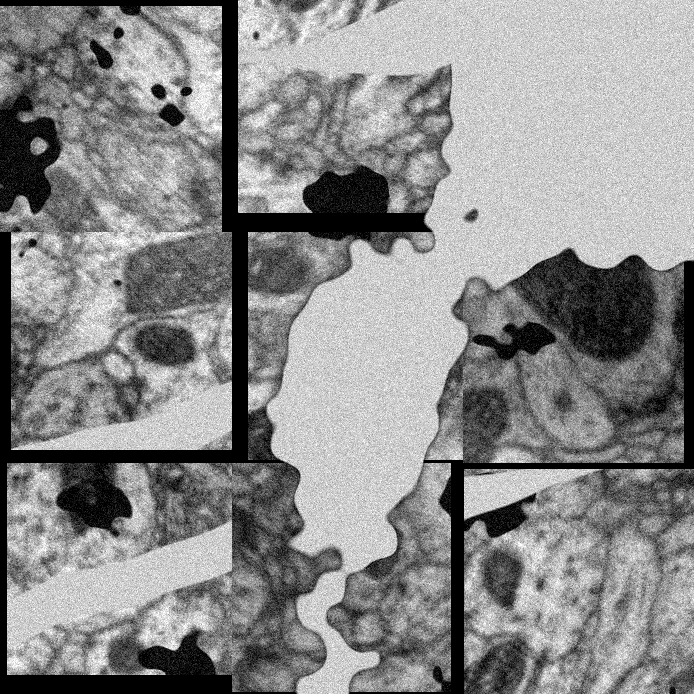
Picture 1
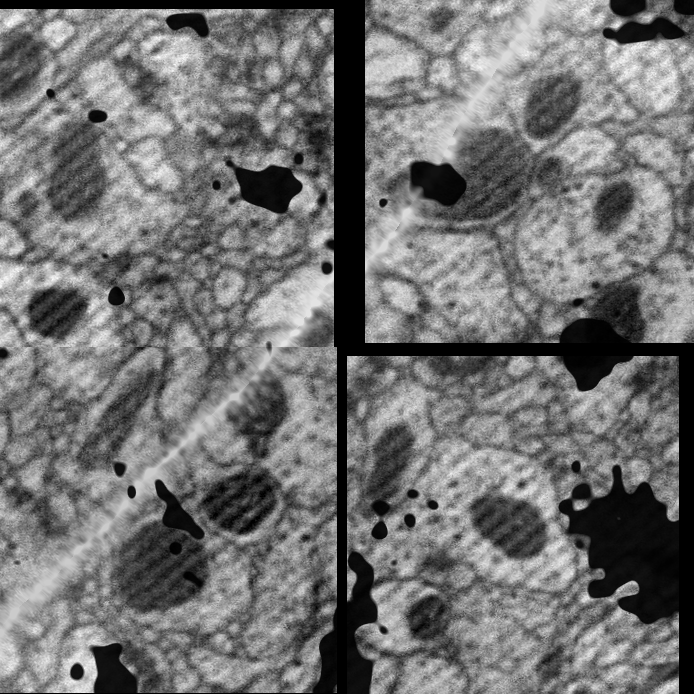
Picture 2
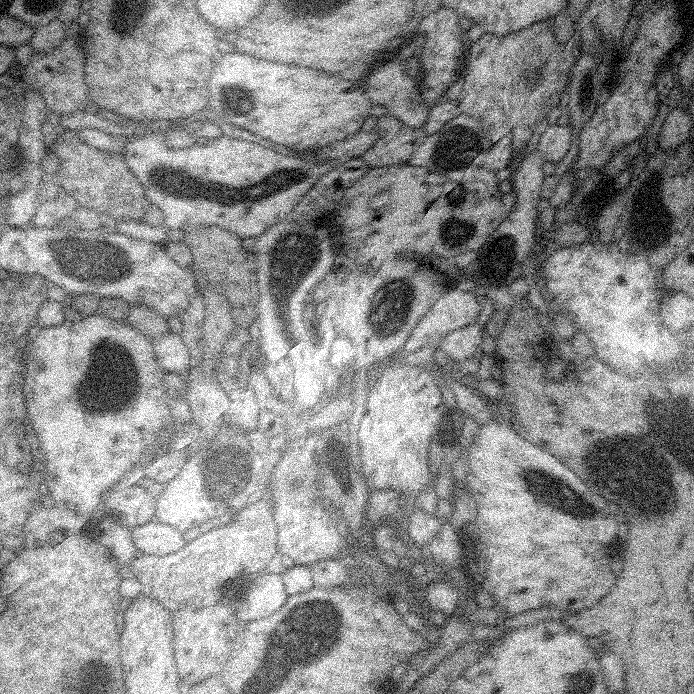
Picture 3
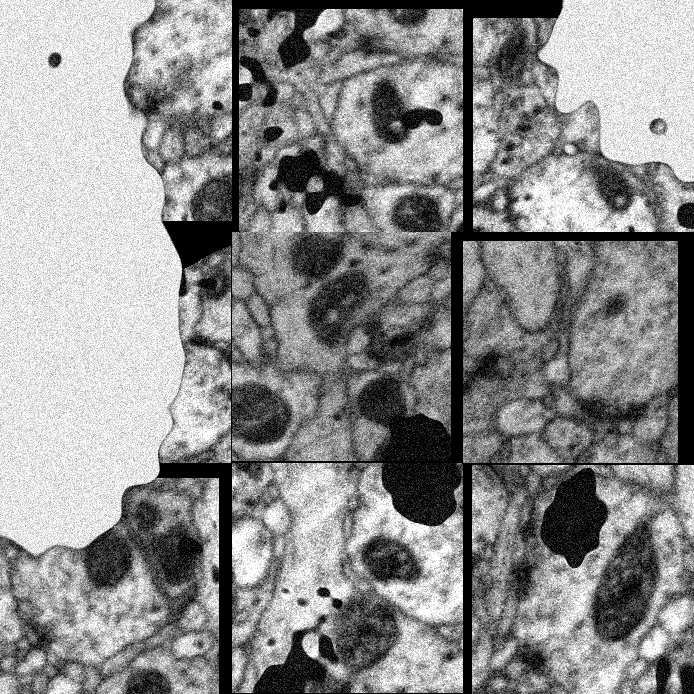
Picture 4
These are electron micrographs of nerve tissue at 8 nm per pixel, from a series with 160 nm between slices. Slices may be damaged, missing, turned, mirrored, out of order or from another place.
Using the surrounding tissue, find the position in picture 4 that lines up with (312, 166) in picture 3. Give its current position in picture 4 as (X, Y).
(540, 160)

